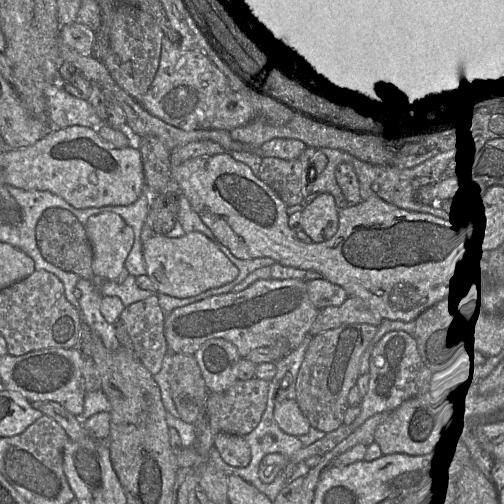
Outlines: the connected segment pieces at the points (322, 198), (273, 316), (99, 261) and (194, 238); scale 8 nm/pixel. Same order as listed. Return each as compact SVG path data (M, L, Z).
M321 192L311 195L301 211L300 227L313 243L328 240L337 232L338 211L331 194Z
M303 279L257 280L239 292L214 295L201 301L174 309L164 322L164 335L172 353L193 355L203 343L212 338L223 338L237 348L241 357L258 347L272 346L279 338L287 338L290 350L295 349L309 334L318 310L307 292L307 281Z
M112 212L90 216L85 227L93 248L95 279L115 282L132 249L133 228L120 215Z
M189 232L179 238L153 234L143 243L143 258L147 276L163 293L175 298L196 296L206 290L217 288L234 281L238 268L225 254L201 232Z

